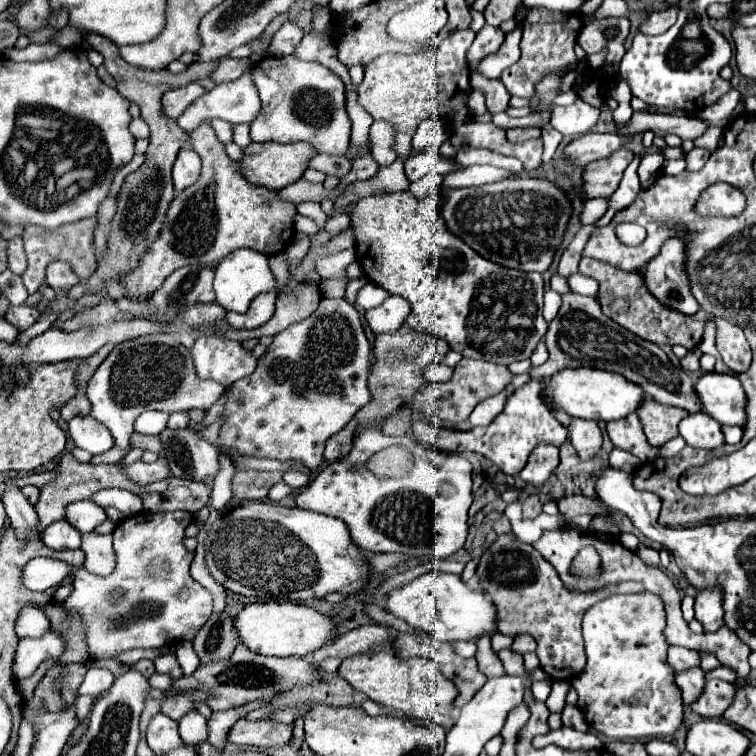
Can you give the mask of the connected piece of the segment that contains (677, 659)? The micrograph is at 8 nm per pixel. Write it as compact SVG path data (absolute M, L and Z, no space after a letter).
M669 647L667 661L675 671L687 671L691 667L699 667L701 665L699 653L691 651L691 649L683 649L683 647Z

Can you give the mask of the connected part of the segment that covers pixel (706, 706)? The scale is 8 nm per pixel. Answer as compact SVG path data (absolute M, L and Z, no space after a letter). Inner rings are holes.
M707 681L703 695L697 703L691 705L691 709L703 717L709 719L721 719L725 709L729 707L729 703L733 703L735 699L735 691L737 687L725 681Z

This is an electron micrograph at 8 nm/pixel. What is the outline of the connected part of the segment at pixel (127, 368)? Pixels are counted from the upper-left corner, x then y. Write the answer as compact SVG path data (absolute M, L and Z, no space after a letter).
M171 333L143 335L115 345L87 385L87 397L93 405L91 415L111 431L115 447L123 451L129 449L129 435L133 433L133 423L139 413L147 409L165 413L189 409L207 411L223 391L225 387L219 383L201 379L195 373L189 349L185 349L179 343L179 337Z

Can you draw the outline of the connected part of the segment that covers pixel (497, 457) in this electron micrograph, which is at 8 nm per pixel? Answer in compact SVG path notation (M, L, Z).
M529 381L519 391L515 391L507 399L505 409L487 427L473 427L469 431L457 431L457 429L445 429L445 427L439 429L433 423L429 423L427 419L421 419L415 415L411 431L417 441L421 441L423 445L433 447L437 451L481 453L483 457L491 459L505 475L519 475L521 467L525 467L525 459L529 459L529 451L533 451L533 447L537 447L537 443L553 443L555 447L559 447L567 439L567 429L545 407L545 403L541 399L541 383L537 383L537 381Z

